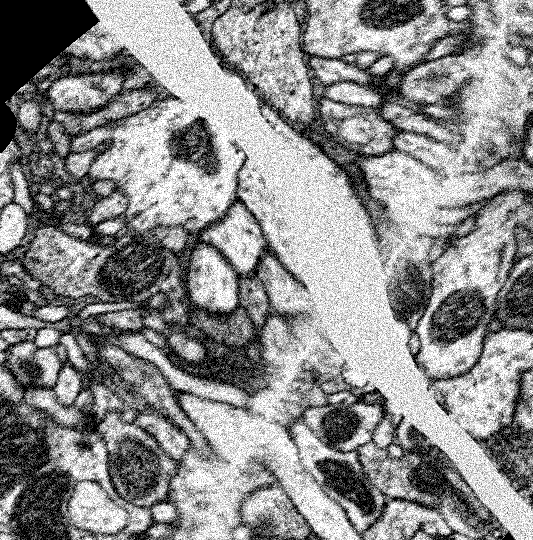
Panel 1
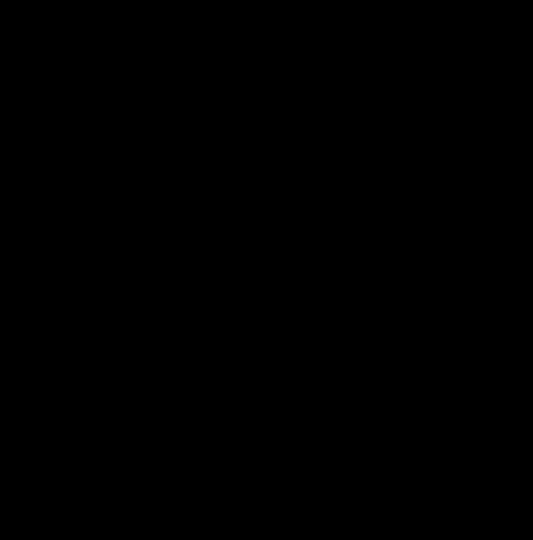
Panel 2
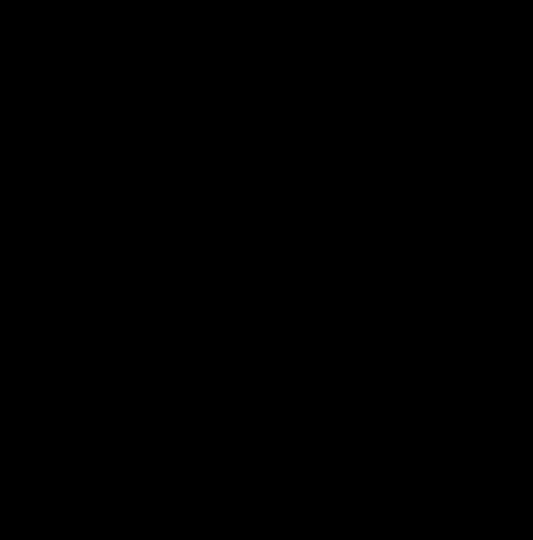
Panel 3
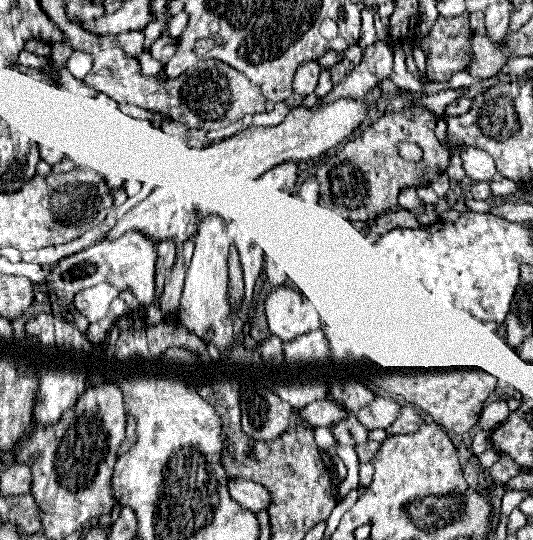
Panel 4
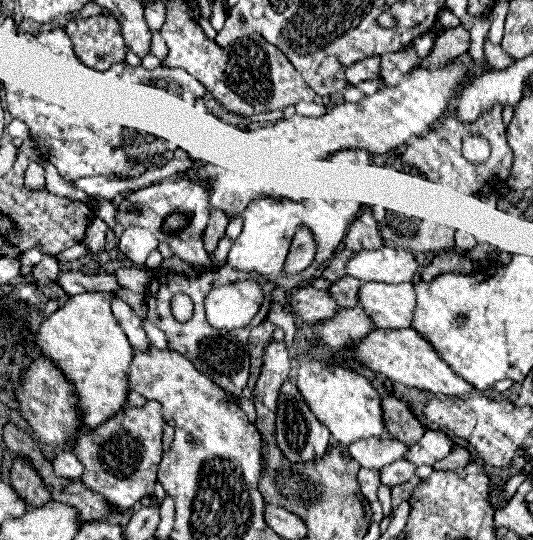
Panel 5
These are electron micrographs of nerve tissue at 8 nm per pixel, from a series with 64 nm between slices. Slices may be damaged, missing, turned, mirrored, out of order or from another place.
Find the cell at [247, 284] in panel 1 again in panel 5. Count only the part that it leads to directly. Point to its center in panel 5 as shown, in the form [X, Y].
[345, 291]

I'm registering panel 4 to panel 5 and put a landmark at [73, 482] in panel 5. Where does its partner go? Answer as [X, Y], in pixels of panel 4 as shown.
[24, 496]

